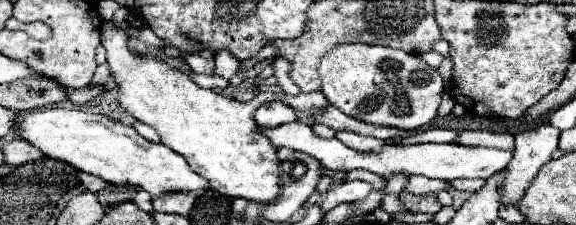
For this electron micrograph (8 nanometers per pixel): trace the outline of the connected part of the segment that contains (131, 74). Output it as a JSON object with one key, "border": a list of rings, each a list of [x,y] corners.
{"border":[[[103,20],[101,44],[107,50],[107,64],[111,78],[119,88],[119,104],[139,122],[149,124],[161,136],[161,142],[183,154],[189,166],[211,182],[211,188],[231,198],[247,198],[267,204],[279,196],[279,160],[277,150],[265,136],[255,136],[253,114],[271,100],[281,100],[299,112],[327,108],[329,102],[321,92],[289,96],[283,92],[260,92],[248,102],[231,100],[213,90],[201,88],[189,74],[171,68],[167,62],[151,56],[137,54],[129,46],[129,34],[113,22]]]}

